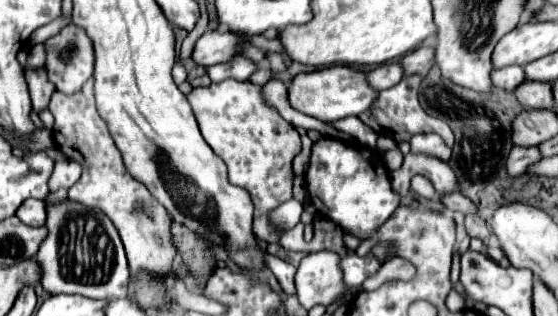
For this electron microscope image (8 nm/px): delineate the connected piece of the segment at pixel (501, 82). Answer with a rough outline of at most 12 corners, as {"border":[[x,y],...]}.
{"border":[[523,67],[493,71],[497,89],[515,91],[525,81]]}

